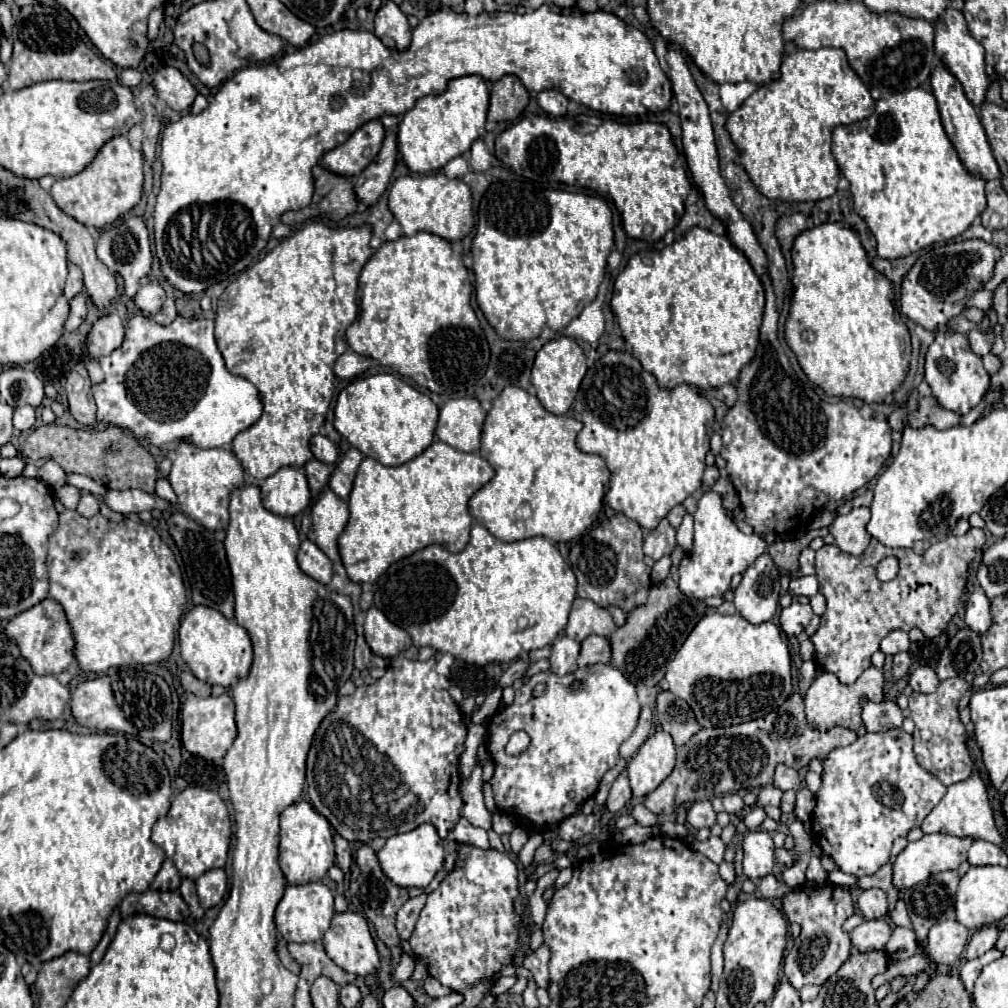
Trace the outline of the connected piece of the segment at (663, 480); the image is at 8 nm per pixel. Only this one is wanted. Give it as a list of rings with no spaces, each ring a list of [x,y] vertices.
[[[609,351],[587,371],[573,403],[573,415],[583,423],[577,435],[577,447],[585,453],[601,455],[611,471],[609,491],[605,495],[607,505],[637,521],[643,529],[655,529],[677,503],[683,503],[701,489],[705,455],[709,451],[709,439],[715,433],[715,411],[689,385],[683,383],[669,391],[661,389],[655,377],[629,351]]]

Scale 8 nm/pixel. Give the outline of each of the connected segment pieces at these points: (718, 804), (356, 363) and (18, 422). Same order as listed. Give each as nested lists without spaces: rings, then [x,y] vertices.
[[[725,795],[725,797],[715,797],[713,801],[713,809],[715,813],[729,813],[729,815],[741,815],[745,809],[745,801],[741,795]]]
[[[347,349],[335,363],[335,375],[339,379],[353,379],[353,377],[359,377],[363,375],[369,367],[371,367],[371,357],[365,357],[365,355],[359,355],[351,349]]]
[[[25,405],[25,407],[17,407],[15,409],[15,415],[13,415],[13,427],[17,429],[17,431],[27,431],[27,429],[31,429],[33,425],[35,425],[35,409],[33,407],[29,407],[29,405]]]

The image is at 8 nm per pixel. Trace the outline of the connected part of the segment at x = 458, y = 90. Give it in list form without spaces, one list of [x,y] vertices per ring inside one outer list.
[[[479,75],[455,77],[447,83],[441,95],[421,97],[413,109],[409,109],[397,131],[397,147],[405,165],[413,173],[431,173],[443,169],[447,161],[469,151],[473,141],[485,135],[485,121],[489,109],[489,85]]]

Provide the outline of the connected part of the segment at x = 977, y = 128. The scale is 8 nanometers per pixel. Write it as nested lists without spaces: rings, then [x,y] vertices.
[[[939,63],[935,67],[935,71],[931,75],[931,87],[933,87],[933,95],[937,99],[939,111],[941,111],[943,127],[945,127],[951,143],[955,145],[955,149],[957,149],[963,165],[967,167],[967,171],[971,171],[975,175],[983,175],[985,179],[1001,177],[999,175],[999,167],[997,167],[997,163],[993,159],[993,153],[991,153],[991,147],[989,147],[989,141],[987,141],[987,135],[985,135],[985,129],[983,129],[981,121],[979,121],[977,109],[965,97],[965,91],[963,91],[961,83],[957,81],[957,77],[943,63]]]

